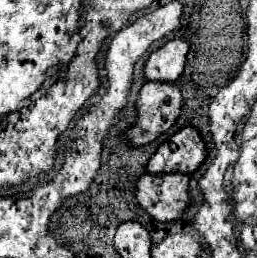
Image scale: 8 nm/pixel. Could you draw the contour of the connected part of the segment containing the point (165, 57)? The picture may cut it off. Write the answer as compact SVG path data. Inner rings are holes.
M175 38L149 54L143 76L151 82L173 82L181 76L187 56L187 42Z

